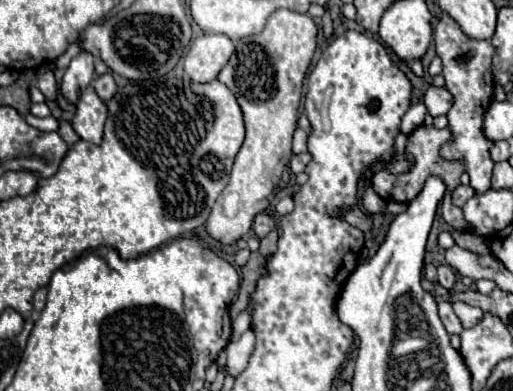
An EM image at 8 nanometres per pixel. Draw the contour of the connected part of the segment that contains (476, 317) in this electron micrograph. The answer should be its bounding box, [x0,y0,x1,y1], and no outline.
[454,301,484,329]

